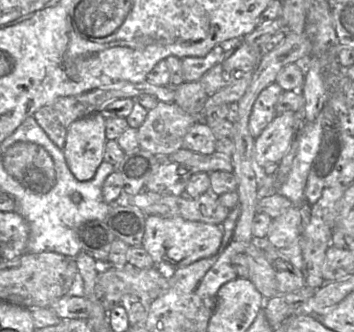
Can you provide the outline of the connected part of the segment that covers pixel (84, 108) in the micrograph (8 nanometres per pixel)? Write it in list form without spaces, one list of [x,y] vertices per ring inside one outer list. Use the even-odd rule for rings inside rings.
[[[146,81],[142,83],[127,83],[98,88],[78,95],[58,98],[53,103],[38,109],[33,114],[33,118],[45,131],[52,142],[62,149],[66,140],[67,130],[74,121],[99,113],[99,111],[111,101],[122,98],[136,99],[142,95],[150,95],[159,102],[174,102],[174,88],[172,86],[156,86],[151,83],[147,83]]]

